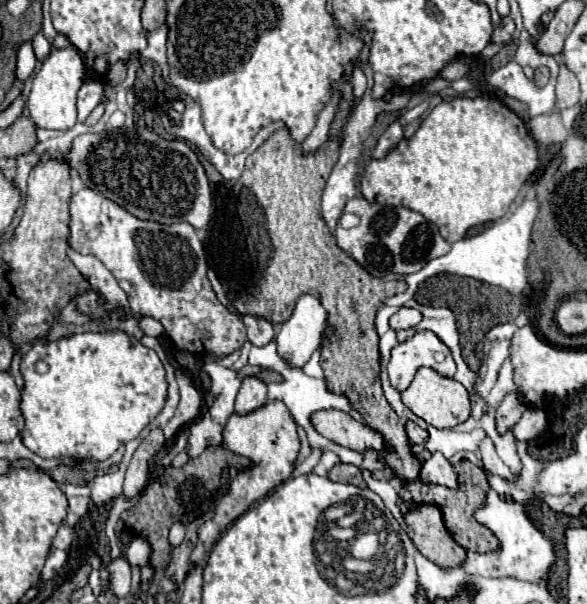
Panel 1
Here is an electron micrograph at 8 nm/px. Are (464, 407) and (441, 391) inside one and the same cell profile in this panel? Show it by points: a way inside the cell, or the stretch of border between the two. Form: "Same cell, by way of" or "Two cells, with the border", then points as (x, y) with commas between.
Same cell, by way of (453, 402)

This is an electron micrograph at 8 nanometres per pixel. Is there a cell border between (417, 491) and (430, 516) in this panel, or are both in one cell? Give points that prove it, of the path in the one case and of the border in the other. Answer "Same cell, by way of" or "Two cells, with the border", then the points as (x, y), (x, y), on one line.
Two cells, with the border (404, 511), (415, 510), (421, 505), (437, 506), (441, 510), (442, 520), (448, 534), (467, 551)

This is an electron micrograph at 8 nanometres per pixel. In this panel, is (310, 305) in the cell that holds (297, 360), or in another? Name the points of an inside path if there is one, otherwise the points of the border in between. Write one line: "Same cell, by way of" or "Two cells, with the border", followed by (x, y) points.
Same cell, by way of (308, 333)

